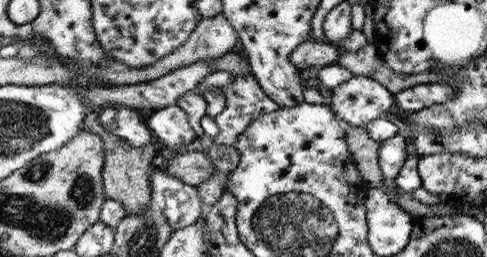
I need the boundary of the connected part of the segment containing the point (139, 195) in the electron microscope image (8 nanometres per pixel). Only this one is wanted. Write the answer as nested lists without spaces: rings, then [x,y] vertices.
[[[91,110],[89,115],[83,121],[83,128],[90,130],[91,133],[97,133],[103,141],[105,147],[105,164],[103,168],[103,186],[106,187],[107,197],[119,201],[125,207],[125,213],[143,215],[153,203],[153,183],[151,179],[151,160],[159,149],[155,146],[145,146],[136,148],[129,145],[122,137],[109,133],[99,121],[101,113]]]

